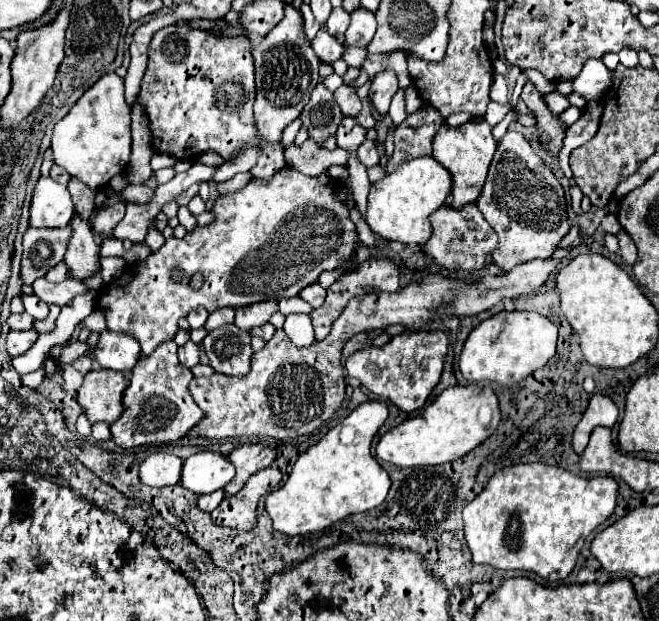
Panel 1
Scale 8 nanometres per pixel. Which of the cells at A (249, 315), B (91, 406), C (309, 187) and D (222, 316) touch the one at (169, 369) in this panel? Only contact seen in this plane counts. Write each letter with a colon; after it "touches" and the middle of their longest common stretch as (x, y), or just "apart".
A: apart
B: touches (121, 400)
C: touches (156, 348)
D: apart

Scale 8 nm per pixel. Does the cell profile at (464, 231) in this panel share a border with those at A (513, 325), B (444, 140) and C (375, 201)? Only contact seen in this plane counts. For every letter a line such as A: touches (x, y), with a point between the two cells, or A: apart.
A: apart
B: touches (459, 208)
C: touches (430, 222)

